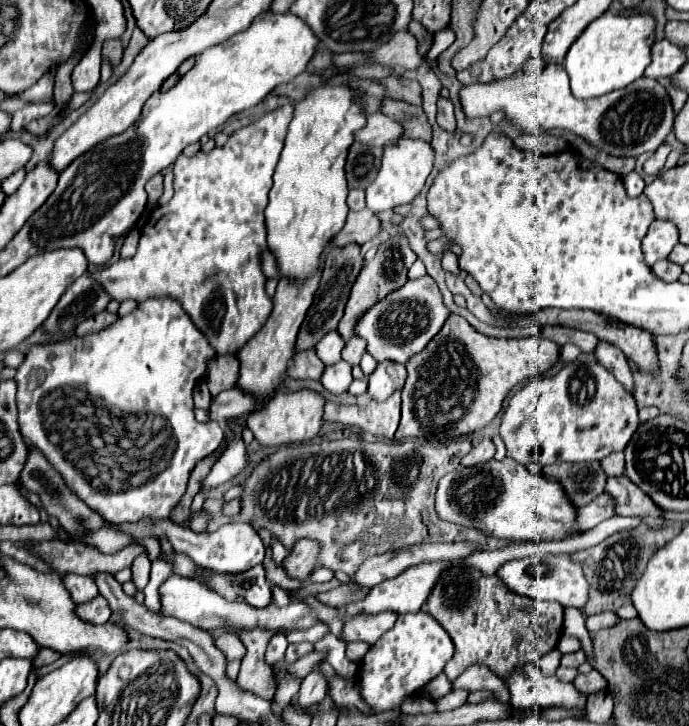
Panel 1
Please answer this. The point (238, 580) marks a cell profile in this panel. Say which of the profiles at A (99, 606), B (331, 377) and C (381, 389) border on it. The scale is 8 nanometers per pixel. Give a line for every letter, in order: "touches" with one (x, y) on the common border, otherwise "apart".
A: apart
B: apart
C: apart

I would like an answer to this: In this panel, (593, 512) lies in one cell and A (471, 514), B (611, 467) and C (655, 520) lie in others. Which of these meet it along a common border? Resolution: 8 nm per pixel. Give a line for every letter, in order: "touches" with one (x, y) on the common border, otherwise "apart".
A: touches (576, 518)
B: apart
C: touches (613, 501)

